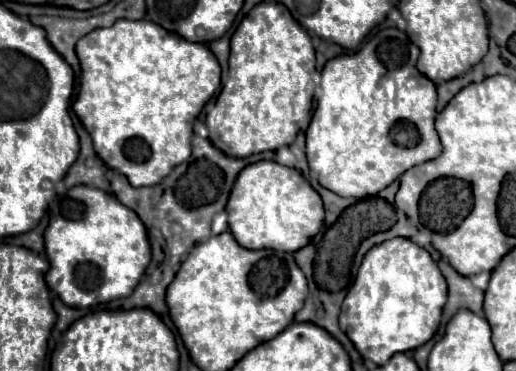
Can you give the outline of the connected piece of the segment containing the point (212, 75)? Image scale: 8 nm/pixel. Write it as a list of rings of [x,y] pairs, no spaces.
[[[117,20],[109,28],[97,28],[77,42],[75,52],[81,62],[81,86],[73,110],[91,134],[95,152],[109,168],[127,176],[131,186],[159,184],[191,154],[193,122],[221,84],[215,54],[207,44],[189,42],[149,20]]]

